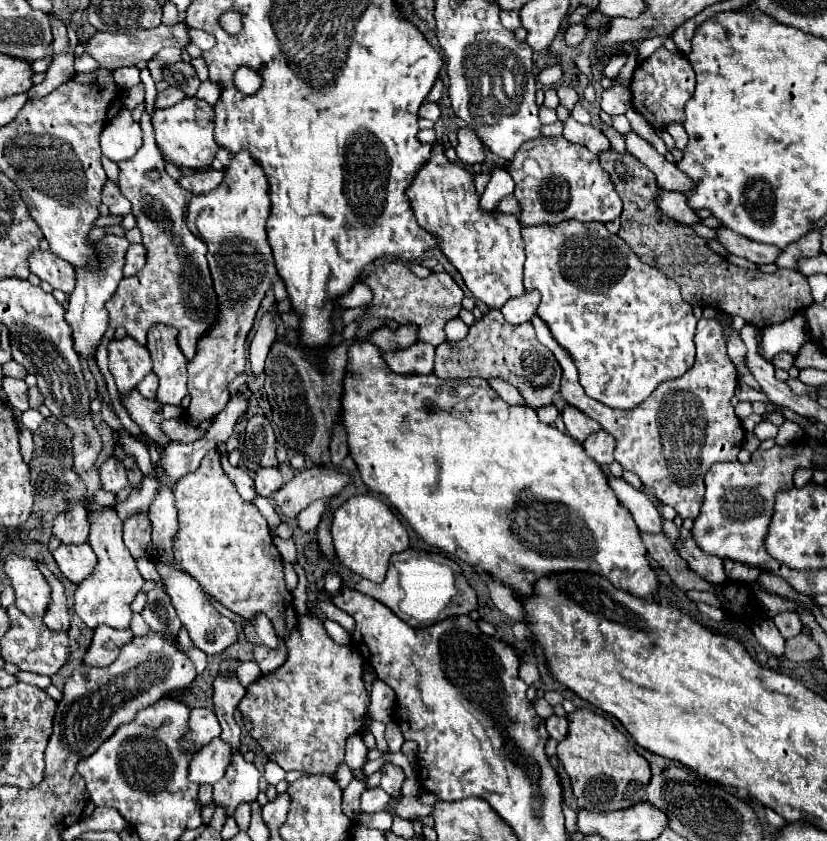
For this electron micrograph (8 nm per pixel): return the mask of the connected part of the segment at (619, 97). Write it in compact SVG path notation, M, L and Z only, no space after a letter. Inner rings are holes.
M612 80L612 88L602 92L600 106L608 116L620 116L630 108L630 100L632 100L630 88L628 86L624 88L616 80Z

